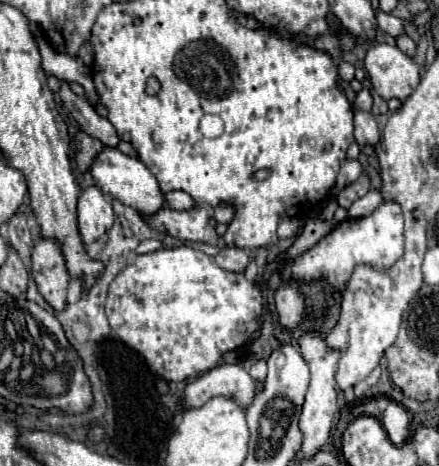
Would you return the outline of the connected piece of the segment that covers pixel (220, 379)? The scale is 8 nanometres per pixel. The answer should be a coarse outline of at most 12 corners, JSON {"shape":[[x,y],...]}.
{"shape":[[240,363],[222,364],[187,383],[189,409],[231,397],[247,409],[255,381]]}

